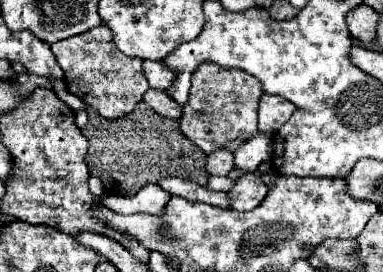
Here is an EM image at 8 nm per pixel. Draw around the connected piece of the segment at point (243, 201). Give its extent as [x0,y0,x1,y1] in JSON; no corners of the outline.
[227,173,269,211]

